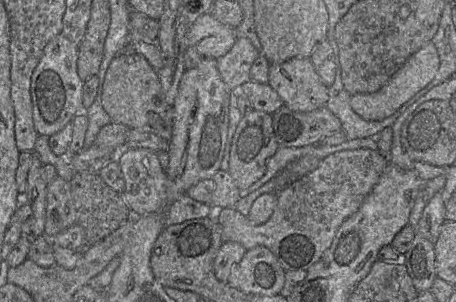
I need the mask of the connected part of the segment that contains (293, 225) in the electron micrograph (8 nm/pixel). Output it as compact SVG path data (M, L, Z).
M359 148L335 152L322 159L315 170L282 191L275 193L277 195L277 204L267 222L254 225L235 208L216 210L214 218L220 226L224 242L239 243L246 250L256 246L265 246L275 255L285 271L307 271L314 263L320 260L323 253L330 247L341 224L358 211L388 164L387 156L382 155L377 150Z

